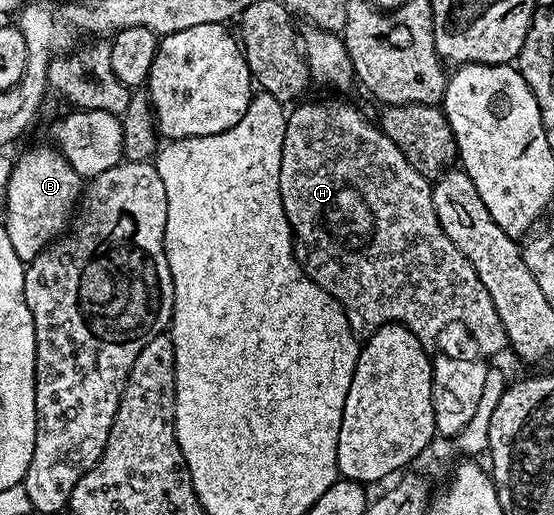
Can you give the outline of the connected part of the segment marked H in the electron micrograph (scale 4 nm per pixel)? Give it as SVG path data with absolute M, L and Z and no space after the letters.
M301 101L293 109L297 110L288 114L286 136L282 144L282 164L278 176L282 204L292 229L292 245L296 248L296 258L300 261L300 266L306 272L306 276L310 276L310 280L314 280L314 284L318 284L323 290L330 292L330 296L334 296L334 300L338 300L338 304L346 312L346 320L350 324L350 328L357 336L372 334L377 328L385 326L388 322L399 322L406 329L413 330L420 339L429 340L428 338L438 337L451 322L461 322L472 333L477 348L481 350L477 351L481 355L489 356L488 354L500 354L503 350L507 351L509 345L506 328L502 328L502 324L498 320L498 312L494 308L482 280L478 280L470 260L466 260L466 256L462 256L462 252L458 252L458 248L454 248L454 244L446 236L446 232L442 232L442 224L438 224L438 216L432 210L433 183L408 163L406 156L402 156L402 152L398 152L394 140L390 140L390 136L386 136L373 119L371 122L362 111L355 110L350 103L308 101Z

